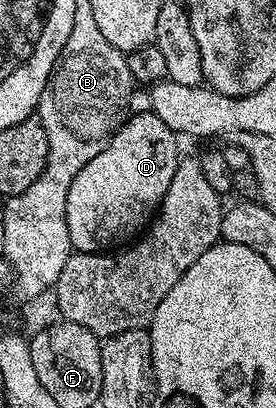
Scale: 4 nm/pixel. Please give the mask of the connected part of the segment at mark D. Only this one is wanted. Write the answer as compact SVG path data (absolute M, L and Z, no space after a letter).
M144 109L141 115L133 114L117 131L115 137L74 177L70 197L66 197L66 225L70 241L77 252L104 253L115 243L127 244L147 228L155 216L166 189L174 177L178 162L177 136Z

